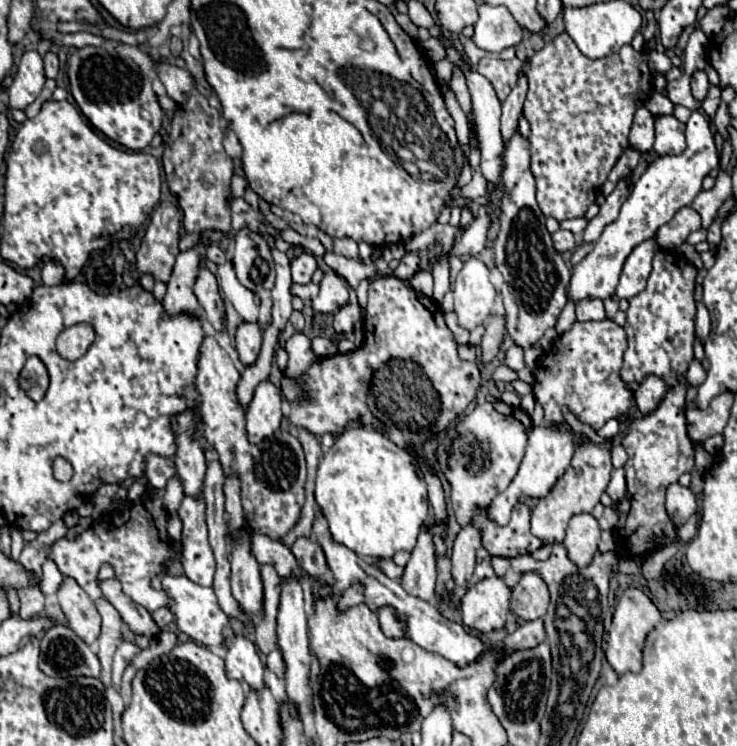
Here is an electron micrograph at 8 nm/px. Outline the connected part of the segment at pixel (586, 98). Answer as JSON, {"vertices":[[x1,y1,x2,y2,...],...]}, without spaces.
{"vertices":[[562,32,554,36,544,48,540,48,528,66,528,96,524,102,524,118,530,124,530,152,532,152,532,174,536,180,536,200,544,216,556,220,578,218,586,214,586,208,594,204,598,190,606,182,612,166,624,150,628,150,628,132,632,126,634,112,644,106,650,94,652,72,644,52,636,52,630,44,618,52,590,60,586,58,572,38]]}

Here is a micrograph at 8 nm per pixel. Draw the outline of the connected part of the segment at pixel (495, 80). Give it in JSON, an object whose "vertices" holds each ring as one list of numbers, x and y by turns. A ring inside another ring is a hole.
{"vertices":[[486,56,476,64,476,70,490,80,500,102,504,102,510,90,516,86,516,78,518,72,522,70,522,62,518,58,502,60,498,56]]}

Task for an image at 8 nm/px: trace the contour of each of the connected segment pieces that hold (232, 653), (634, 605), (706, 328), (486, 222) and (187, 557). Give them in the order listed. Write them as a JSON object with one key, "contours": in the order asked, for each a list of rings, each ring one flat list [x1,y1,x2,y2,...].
{"contours":[[[244,636,226,638,226,674,232,680,246,682,252,690,264,688,264,666,256,646]],[[626,588,618,596,618,604,612,616,612,626,608,630,608,648,606,648,606,658,610,666,618,672,640,672,642,668,642,646,646,640,646,634,660,622,660,612,652,604,652,600,638,588]],[[702,286,695,287,695,300,696,300,696,318,695,318,695,334,698,339,705,341,711,330,711,319,708,309,702,302]],[[480,206,478,216,466,226,462,236,454,242,452,252,456,256,462,256,462,254,476,256,478,252,482,252,486,248,488,230,490,230,490,210,486,206]],[[186,496,182,500,178,514,184,522,184,528,182,528,184,574,200,586,212,586,216,562,214,562,212,548,208,544,204,500,202,498,196,500,192,496]]]}

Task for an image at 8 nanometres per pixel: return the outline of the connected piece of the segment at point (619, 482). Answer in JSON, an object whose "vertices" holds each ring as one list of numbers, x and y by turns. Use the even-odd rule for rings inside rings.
{"vertices":[[616,468,616,470,612,472,612,480,610,480,606,492,610,494,610,498,612,498,614,502,618,502,618,500,624,498,624,494,626,494,626,476,624,476,624,468]]}

